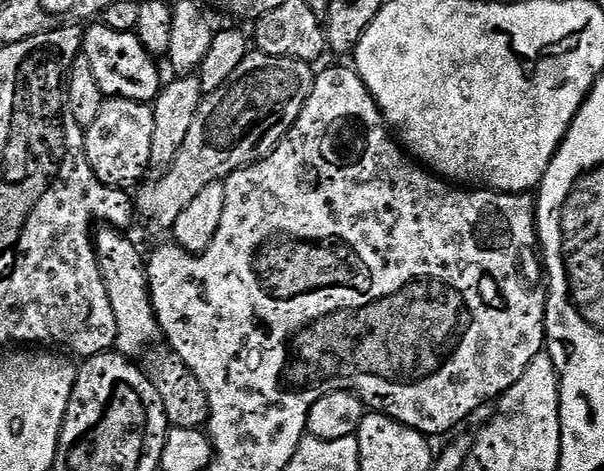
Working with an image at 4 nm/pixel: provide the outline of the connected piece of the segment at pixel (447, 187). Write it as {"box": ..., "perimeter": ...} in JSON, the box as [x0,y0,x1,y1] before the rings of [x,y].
{"box":[147,66,546,437],"perimeter":[[[352,66],[329,67],[326,71],[318,70],[313,81],[311,97],[307,97],[295,125],[291,125],[291,129],[282,137],[277,148],[258,163],[252,163],[249,167],[240,167],[238,171],[231,173],[229,178],[224,180],[224,185],[223,217],[219,221],[219,229],[215,233],[215,237],[207,245],[205,251],[190,253],[181,247],[170,245],[170,247],[159,248],[153,256],[148,256],[147,259],[149,300],[153,303],[153,312],[157,318],[160,334],[169,342],[166,344],[184,361],[187,369],[191,369],[191,373],[197,378],[199,385],[203,385],[207,395],[213,395],[213,399],[221,399],[221,407],[225,407],[225,403],[233,403],[233,407],[237,407],[237,399],[241,399],[241,395],[249,395],[249,391],[257,391],[257,395],[261,395],[261,403],[265,403],[265,399],[281,399],[281,395],[285,395],[285,387],[304,387],[311,391],[321,389],[326,386],[321,379],[325,380],[327,385],[333,383],[329,375],[336,375],[339,381],[343,381],[347,375],[385,375],[385,379],[389,379],[389,383],[385,383],[385,395],[389,395],[389,407],[385,407],[382,415],[420,431],[426,437],[434,437],[433,435],[441,435],[444,431],[459,426],[476,407],[483,406],[488,399],[496,400],[504,395],[508,387],[515,385],[515,381],[519,381],[519,377],[525,371],[525,366],[539,353],[539,328],[545,321],[546,288],[543,286],[543,260],[539,254],[537,242],[537,208],[534,196],[515,191],[466,189],[464,186],[454,185],[452,182],[434,175],[432,171],[406,154],[402,144],[391,134],[390,128],[381,115],[379,105],[373,99],[373,94],[370,93],[367,85]]]}

